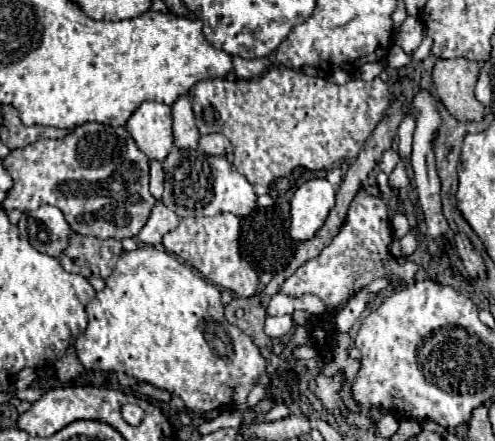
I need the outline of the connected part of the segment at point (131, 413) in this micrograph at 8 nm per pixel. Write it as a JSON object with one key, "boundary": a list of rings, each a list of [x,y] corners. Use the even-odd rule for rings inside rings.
{"boundary":[[[125,404],[125,406],[121,408],[121,414],[123,414],[125,420],[135,420],[135,422],[141,422],[141,420],[143,420],[143,412],[141,412],[141,408],[135,406],[135,404]]]}

